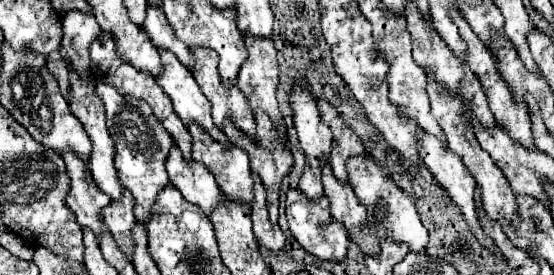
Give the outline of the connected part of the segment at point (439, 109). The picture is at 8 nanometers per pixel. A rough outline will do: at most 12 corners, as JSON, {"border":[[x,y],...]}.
{"border":[[427,74],[431,114],[481,188],[489,220],[519,224],[515,194]]}

